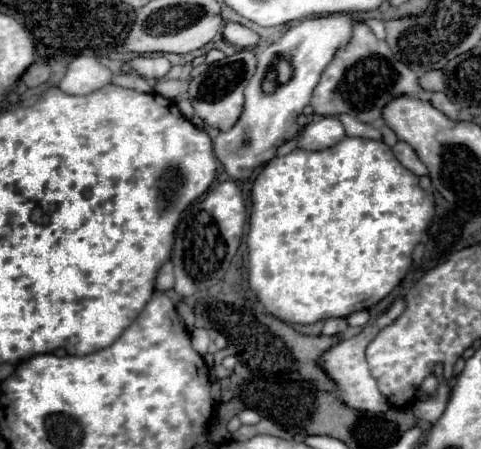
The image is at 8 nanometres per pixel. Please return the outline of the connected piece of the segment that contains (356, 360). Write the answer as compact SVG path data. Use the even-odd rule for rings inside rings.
M397 300L379 320L375 320L373 324L365 326L357 336L353 338L347 338L347 340L341 340L337 342L335 346L331 346L329 350L325 350L319 360L317 360L317 366L335 382L335 392L337 392L337 398L349 406L349 408L355 408L355 410L361 410L361 412L373 412L373 396L379 396L379 388L377 388L377 382L373 380L373 376L369 374L369 368L367 368L367 362L365 362L365 348L367 344L377 336L377 332L381 328L385 328L389 322L393 322L401 310L405 308L405 302L403 300Z

